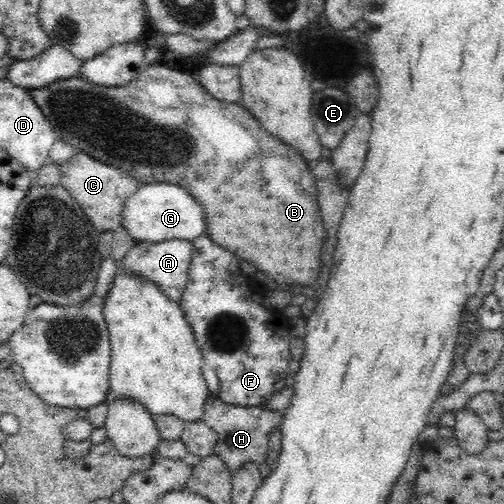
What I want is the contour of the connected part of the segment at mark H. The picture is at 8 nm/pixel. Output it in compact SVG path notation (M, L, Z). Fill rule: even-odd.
M208 396L203 406L201 418L218 433L218 444L214 454L218 454L228 466L230 472L234 472L248 462L260 464L266 462L268 454L268 434L278 428L282 422L284 411L266 410L261 406L248 407L225 404L224 402Z

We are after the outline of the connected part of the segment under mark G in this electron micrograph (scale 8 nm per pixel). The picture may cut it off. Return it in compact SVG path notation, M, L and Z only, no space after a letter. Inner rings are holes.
M152 182L142 185L125 200L122 212L122 225L130 231L136 242L148 240L186 239L194 240L206 230L202 216L202 206L180 186L168 182Z

